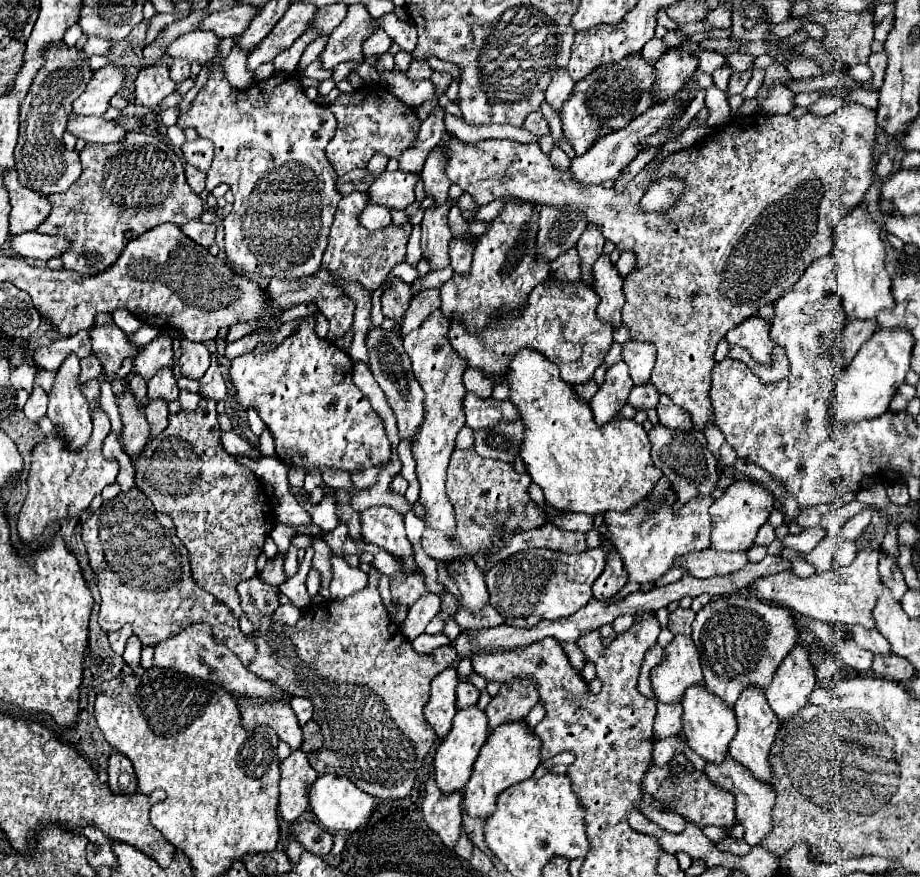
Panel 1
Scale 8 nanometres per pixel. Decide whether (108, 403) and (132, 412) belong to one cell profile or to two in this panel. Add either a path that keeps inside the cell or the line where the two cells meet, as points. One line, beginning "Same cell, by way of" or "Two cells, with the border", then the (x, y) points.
Two cells, with the border (111, 384), (113, 392), (117, 398), (119, 414), (121, 414), (121, 420), (123, 422), (123, 429), (121, 430), (120, 434)

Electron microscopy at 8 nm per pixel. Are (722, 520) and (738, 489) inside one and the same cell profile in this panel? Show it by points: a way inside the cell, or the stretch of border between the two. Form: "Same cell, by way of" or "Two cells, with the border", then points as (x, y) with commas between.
Same cell, by way of (730, 504)

